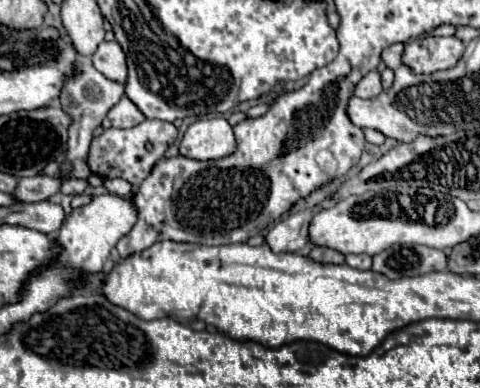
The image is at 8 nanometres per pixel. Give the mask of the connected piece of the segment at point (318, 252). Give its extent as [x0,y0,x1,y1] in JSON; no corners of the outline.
[310,247,344,263]

